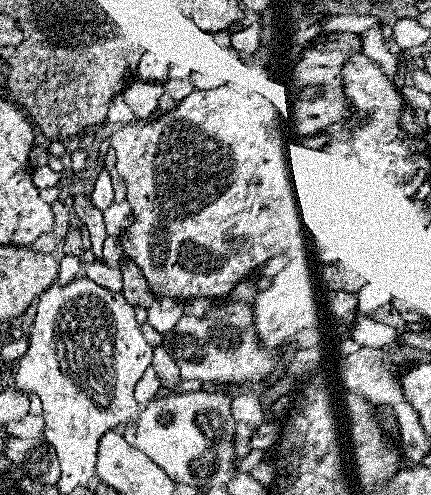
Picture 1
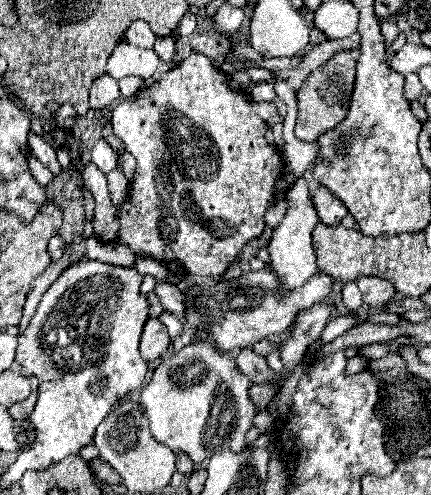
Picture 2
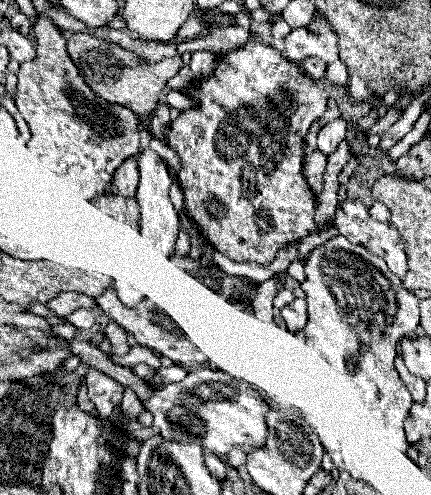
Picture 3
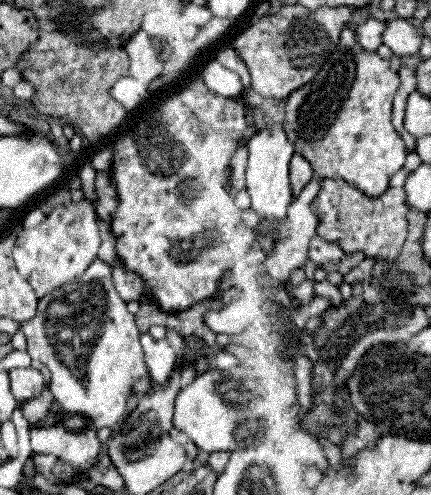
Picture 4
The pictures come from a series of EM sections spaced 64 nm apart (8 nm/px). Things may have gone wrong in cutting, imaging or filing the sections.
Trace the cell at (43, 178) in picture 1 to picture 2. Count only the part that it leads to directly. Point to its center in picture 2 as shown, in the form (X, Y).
(46, 153)

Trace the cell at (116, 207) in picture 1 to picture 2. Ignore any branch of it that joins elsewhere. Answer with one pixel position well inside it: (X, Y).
(126, 162)

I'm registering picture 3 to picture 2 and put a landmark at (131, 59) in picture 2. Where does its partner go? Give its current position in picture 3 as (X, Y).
(310, 42)

